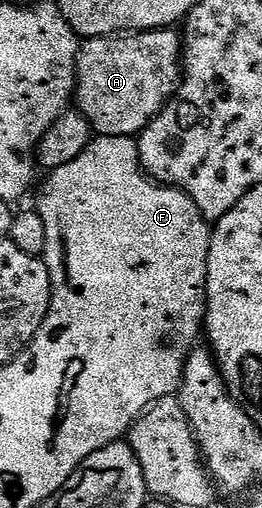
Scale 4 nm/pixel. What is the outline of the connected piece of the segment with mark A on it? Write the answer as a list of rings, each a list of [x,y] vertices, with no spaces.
[[[171,28],[149,30],[126,40],[115,36],[88,38],[80,45],[79,59],[75,62],[77,110],[87,119],[96,135],[114,140],[127,138],[130,134],[138,135],[158,114],[162,114],[163,107],[175,97],[180,86],[175,82],[175,50],[171,50],[171,46],[175,46],[175,42],[171,42],[174,31]]]

